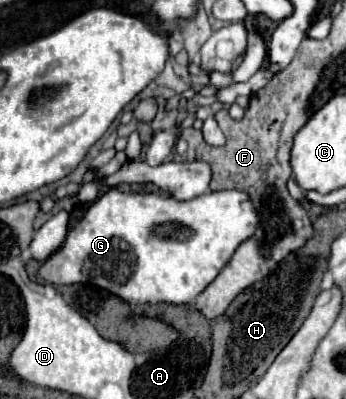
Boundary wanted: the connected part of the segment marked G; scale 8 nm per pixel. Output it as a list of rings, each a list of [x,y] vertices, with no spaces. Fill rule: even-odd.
[[[110,189],[90,205],[86,217],[82,217],[66,235],[62,247],[40,265],[38,275],[52,285],[92,283],[128,303],[190,305],[216,279],[240,243],[256,233],[258,223],[260,215],[254,209],[250,195],[238,189],[212,191],[190,201],[178,201],[160,193],[124,193]]]

